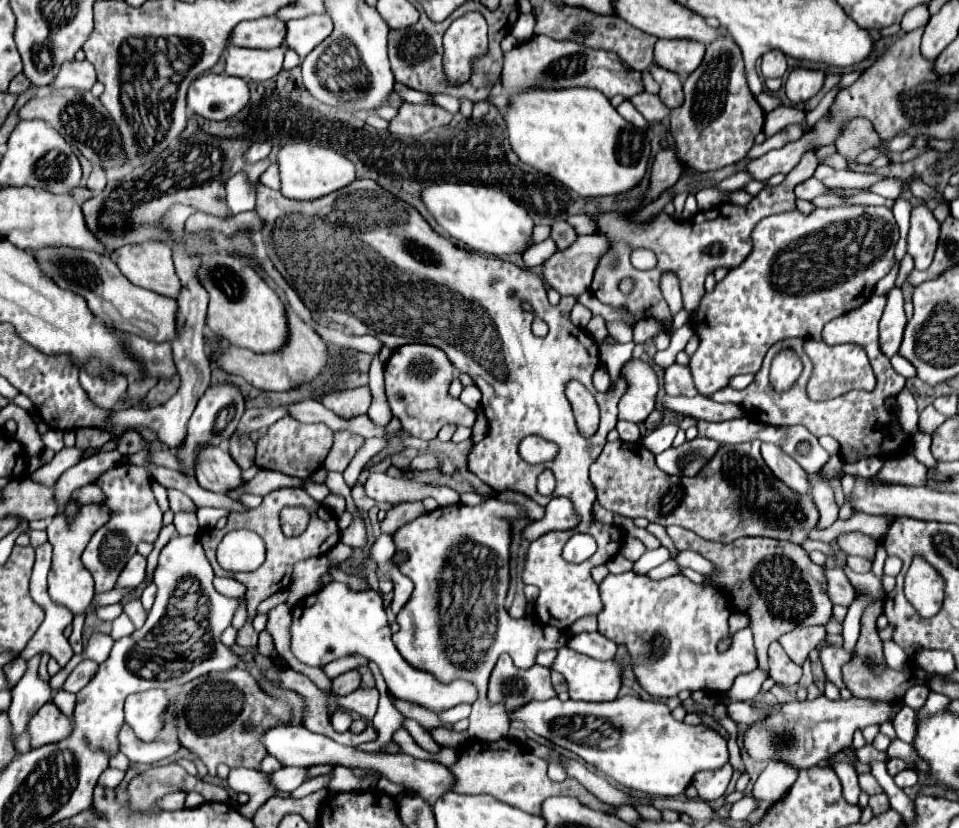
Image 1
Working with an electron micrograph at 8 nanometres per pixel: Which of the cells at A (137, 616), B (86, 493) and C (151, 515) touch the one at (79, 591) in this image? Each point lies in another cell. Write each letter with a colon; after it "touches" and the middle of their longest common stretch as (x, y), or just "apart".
A: apart
B: touches (89, 504)
C: touches (88, 543)

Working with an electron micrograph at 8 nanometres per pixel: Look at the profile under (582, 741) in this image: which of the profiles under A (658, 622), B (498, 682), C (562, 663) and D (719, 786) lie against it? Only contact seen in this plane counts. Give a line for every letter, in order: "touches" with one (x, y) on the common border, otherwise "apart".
A: touches (654, 698)
B: touches (530, 701)
C: touches (592, 701)
D: touches (707, 769)

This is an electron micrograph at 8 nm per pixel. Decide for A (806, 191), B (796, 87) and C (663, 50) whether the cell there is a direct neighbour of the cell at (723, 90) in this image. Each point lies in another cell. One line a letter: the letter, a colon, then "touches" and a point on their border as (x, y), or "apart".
A: apart
B: apart
C: touches (699, 64)

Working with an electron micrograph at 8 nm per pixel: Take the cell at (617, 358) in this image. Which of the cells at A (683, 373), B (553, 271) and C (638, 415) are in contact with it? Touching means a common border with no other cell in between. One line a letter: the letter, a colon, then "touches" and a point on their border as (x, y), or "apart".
A: apart
B: apart
C: touches (624, 365)

